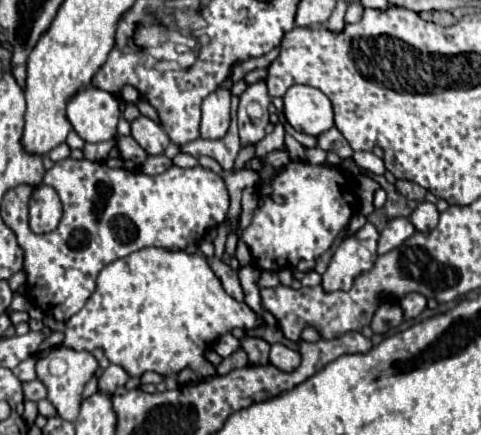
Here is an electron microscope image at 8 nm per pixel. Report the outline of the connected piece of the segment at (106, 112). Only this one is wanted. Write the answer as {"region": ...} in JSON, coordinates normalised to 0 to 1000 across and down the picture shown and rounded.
{"region":[[[179,202],[141,234],[137,271],[175,326],[216,326],[241,313],[249,244],[233,216]]]}

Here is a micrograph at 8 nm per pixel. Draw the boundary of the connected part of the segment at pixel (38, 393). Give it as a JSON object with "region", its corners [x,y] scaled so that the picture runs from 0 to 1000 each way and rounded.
{"region":[[[83,874],[50,878],[50,915],[54,920],[71,920],[71,924],[96,915],[96,887]]]}

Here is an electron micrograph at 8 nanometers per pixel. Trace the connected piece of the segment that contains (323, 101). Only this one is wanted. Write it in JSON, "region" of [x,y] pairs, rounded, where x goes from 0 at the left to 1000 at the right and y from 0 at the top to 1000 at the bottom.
{"region":[[[615,193],[595,211],[590,267],[611,299],[644,313],[661,313],[694,290],[694,262],[682,221],[649,198]]]}

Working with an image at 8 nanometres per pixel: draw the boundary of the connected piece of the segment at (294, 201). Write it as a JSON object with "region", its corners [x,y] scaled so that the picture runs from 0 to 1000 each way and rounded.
{"region":[[[605,368],[565,414],[565,432],[590,464],[574,469],[570,460],[549,455],[532,478],[520,520],[503,533],[503,552],[520,570],[528,607],[557,625],[615,616],[624,598],[657,598],[669,589],[728,510],[740,478],[728,414],[703,386],[674,377],[653,382],[638,370]]]}

